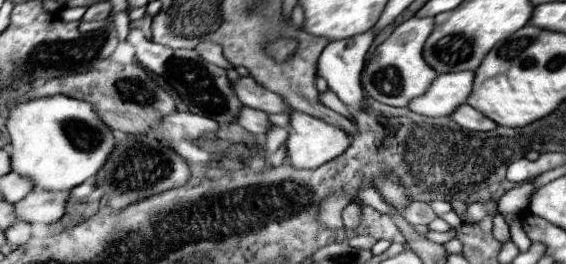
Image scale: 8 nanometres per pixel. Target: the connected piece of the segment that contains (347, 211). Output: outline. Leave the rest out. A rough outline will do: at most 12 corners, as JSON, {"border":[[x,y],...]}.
{"border":[[348,203],[342,211],[344,229],[356,229],[362,221],[362,205]]}

